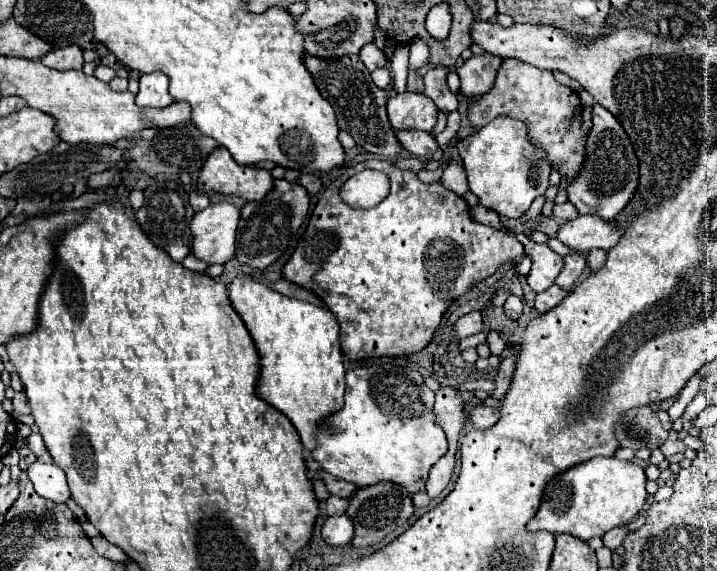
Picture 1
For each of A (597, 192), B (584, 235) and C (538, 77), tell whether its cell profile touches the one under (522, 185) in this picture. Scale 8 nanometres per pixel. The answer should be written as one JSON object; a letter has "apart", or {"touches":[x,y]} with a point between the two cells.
{"A":"apart","B":"apart","C":{"touches":[526,134]}}

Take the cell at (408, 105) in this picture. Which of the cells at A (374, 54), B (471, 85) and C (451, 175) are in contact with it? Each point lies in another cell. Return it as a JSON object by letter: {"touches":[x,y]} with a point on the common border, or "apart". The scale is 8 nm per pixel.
{"A":"apart","B":"apart","C":"apart"}

